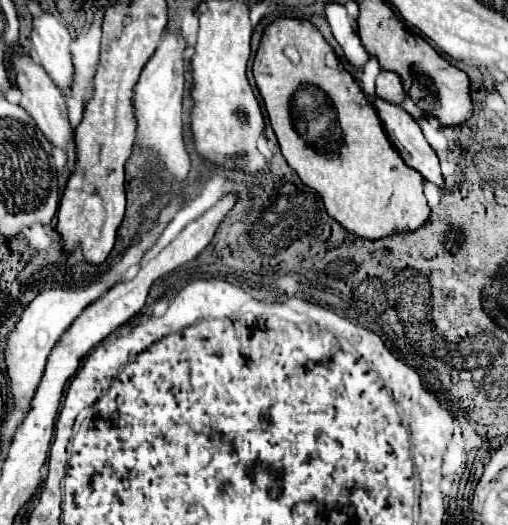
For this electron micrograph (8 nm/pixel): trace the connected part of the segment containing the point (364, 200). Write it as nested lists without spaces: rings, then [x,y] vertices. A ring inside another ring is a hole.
[[[276,19],[268,25],[254,59],[254,79],[284,159],[298,173],[304,185],[320,193],[328,215],[346,231],[376,241],[396,233],[412,233],[428,223],[432,211],[424,195],[424,179],[436,187],[444,187],[440,161],[434,149],[428,145],[416,119],[400,105],[380,99],[374,99],[372,105],[368,101],[360,85],[344,69],[332,47],[312,23],[298,19]],[[288,47],[298,51],[298,63],[292,63],[286,55]],[[306,82],[319,89],[328,89],[328,97],[336,109],[341,130],[341,142],[337,147],[318,151],[308,145],[294,127],[291,103],[294,93],[306,86]]]

